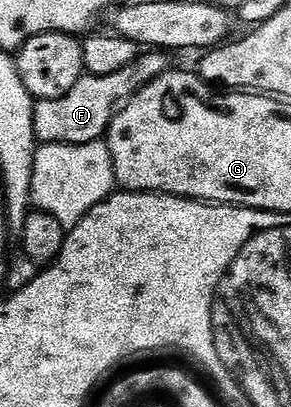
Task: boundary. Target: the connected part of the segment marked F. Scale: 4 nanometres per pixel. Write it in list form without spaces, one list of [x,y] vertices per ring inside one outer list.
[[[162,50],[143,51],[124,70],[107,76],[84,74],[64,94],[64,98],[39,100],[34,106],[34,125],[39,144],[87,144],[102,140],[110,131],[110,124],[121,105],[131,100],[144,86],[148,86],[165,72],[171,71],[171,57]]]

